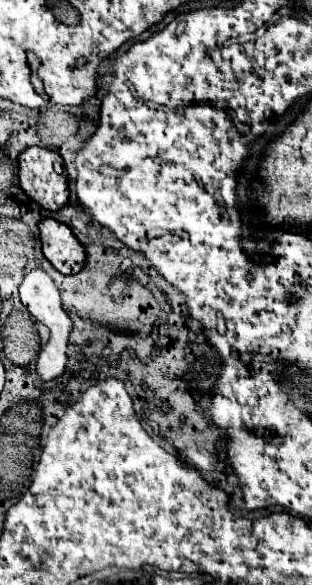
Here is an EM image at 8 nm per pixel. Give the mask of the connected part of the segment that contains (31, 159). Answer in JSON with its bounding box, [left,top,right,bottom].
[18,146,68,210]

